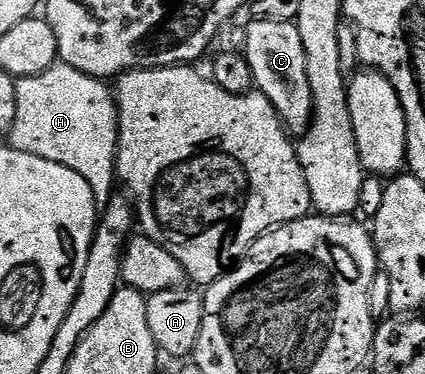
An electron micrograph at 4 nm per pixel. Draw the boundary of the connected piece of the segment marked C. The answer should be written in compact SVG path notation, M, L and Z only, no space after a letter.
M251 20L245 28L247 39L244 56L250 73L254 76L257 92L262 93L273 103L287 130L304 131L310 126L314 100L312 91L308 87L308 71L304 67L304 43L300 43L297 24L292 21L264 23Z

